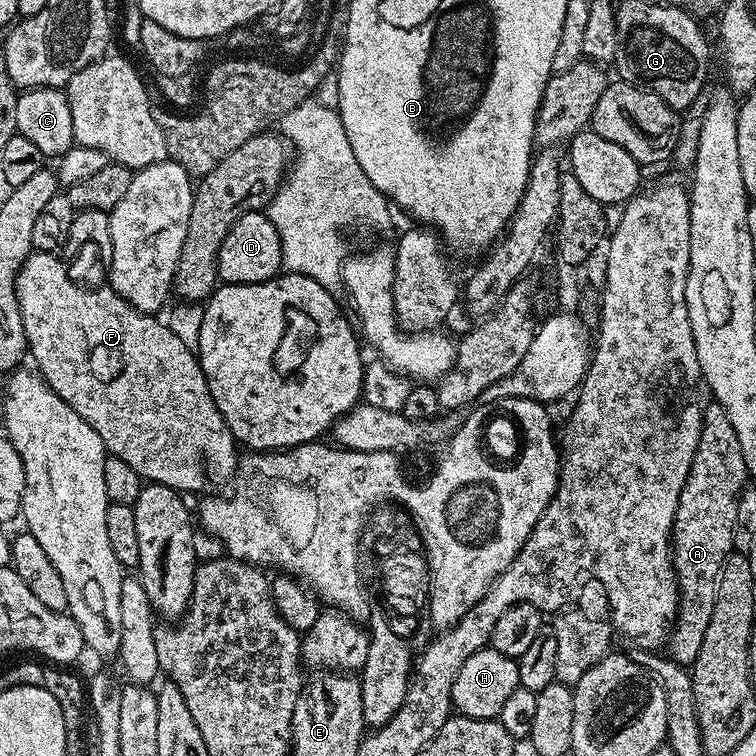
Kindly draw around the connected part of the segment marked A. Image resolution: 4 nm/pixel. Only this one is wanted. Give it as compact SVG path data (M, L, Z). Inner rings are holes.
M705 403L698 450L694 450L694 462L686 486L682 486L672 527L672 569L676 571L678 607L666 649L680 666L691 666L698 658L698 650L702 650L702 638L706 638L706 626L710 626L710 614L714 614L716 579L726 558L734 551L735 518L740 495L746 488L744 483L749 480L746 458L742 458L742 446L738 434L734 434L730 417L720 404Z

